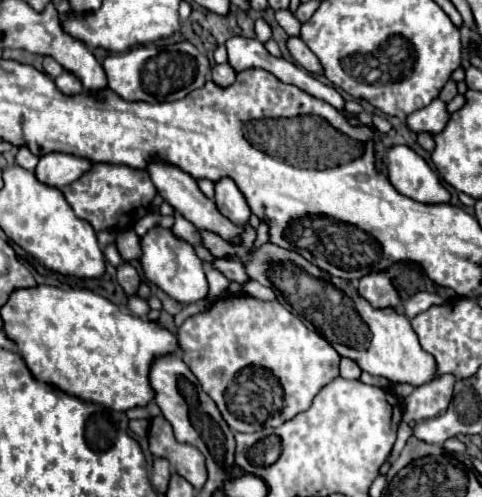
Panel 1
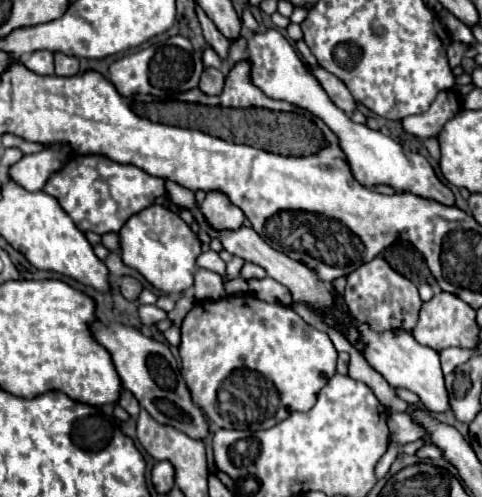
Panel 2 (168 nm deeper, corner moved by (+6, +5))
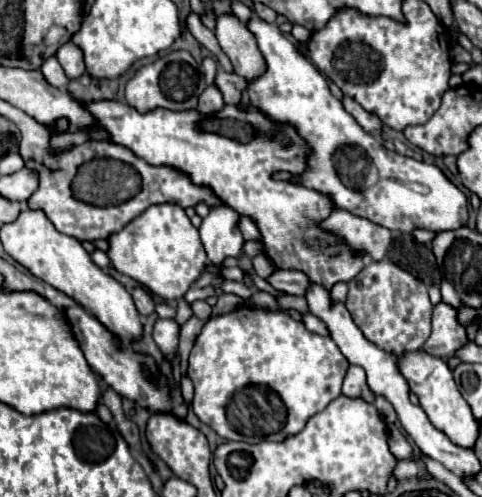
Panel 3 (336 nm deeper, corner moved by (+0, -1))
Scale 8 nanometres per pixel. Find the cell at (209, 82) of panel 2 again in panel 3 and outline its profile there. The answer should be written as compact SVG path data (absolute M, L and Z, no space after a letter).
M215 84L207 86L205 92L199 96L199 110L201 110L201 114L205 114L205 116L219 112L223 106L225 106L223 94L221 94L221 90L219 90Z

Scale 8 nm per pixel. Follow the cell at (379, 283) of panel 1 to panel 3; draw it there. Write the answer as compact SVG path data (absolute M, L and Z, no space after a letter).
M381 260L367 264L349 284L349 294L345 306L353 316L353 322L365 334L369 342L387 350L393 356L401 356L409 350L419 350L431 334L431 302L427 286L401 270L393 262Z

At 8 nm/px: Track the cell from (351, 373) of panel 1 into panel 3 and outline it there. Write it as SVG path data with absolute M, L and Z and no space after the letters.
M349 366L345 380L343 380L343 394L351 396L351 398L365 398L367 402L375 400L375 394L369 390L367 382L365 382L365 370L361 366Z

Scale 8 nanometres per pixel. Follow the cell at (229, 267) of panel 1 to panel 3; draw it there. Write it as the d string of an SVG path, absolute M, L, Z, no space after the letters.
M275 270L265 280L275 290L285 292L285 294L295 294L295 296L303 296L305 294L305 288L309 284L309 278L303 272L297 272L297 270Z

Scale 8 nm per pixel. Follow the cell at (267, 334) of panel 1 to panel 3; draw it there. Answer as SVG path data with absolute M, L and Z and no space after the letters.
M239 306L229 314L211 316L197 336L189 354L189 378L195 384L193 410L197 418L211 426L225 440L241 440L257 444L263 440L281 442L303 430L305 422L321 412L341 394L343 376L349 368L347 358L329 336L309 332L303 322L293 320L285 312Z

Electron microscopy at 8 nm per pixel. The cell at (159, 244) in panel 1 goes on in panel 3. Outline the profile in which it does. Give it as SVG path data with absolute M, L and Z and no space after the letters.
M175 204L149 206L139 218L109 238L107 254L121 274L135 278L165 300L183 298L207 266L207 252L203 250L199 230L191 224L185 210Z

